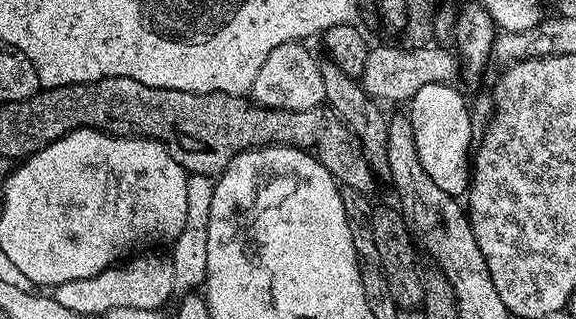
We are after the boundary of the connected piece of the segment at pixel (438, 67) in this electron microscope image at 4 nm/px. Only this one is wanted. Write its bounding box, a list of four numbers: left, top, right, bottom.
[360,45,460,103]

